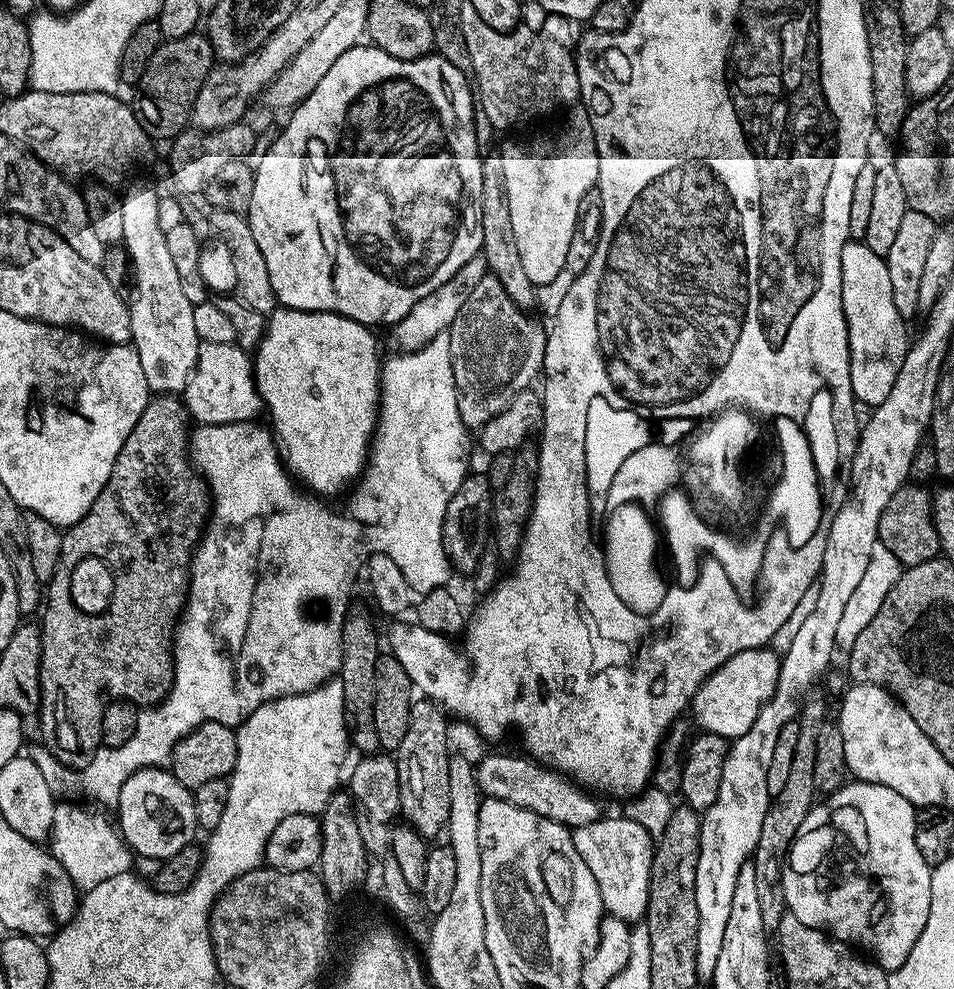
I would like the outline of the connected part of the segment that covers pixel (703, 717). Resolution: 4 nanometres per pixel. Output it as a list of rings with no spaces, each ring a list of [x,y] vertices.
[[[745,646],[741,652],[733,652],[724,665],[716,668],[714,674],[702,682],[690,705],[690,716],[697,729],[735,738],[746,734],[746,730],[754,726],[754,718],[758,718],[762,706],[776,692],[780,673],[780,656],[769,648]]]

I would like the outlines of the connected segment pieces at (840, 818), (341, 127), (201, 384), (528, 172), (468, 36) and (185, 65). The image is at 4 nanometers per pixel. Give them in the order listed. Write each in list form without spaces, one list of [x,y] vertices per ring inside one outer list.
[[[865,780],[845,783],[825,796],[828,797],[824,801],[821,799],[819,802],[813,803],[810,814],[806,814],[806,822],[802,822],[802,826],[798,830],[792,849],[788,851],[788,859],[782,878],[784,903],[787,911],[794,918],[798,918],[798,922],[806,922],[806,926],[824,932],[834,940],[843,940],[845,944],[855,946],[861,953],[871,957],[885,972],[890,973],[898,970],[898,966],[902,966],[902,962],[906,962],[906,958],[910,958],[910,950],[914,950],[914,942],[918,942],[922,930],[926,930],[926,918],[930,918],[930,882],[934,872],[922,858],[921,851],[918,850],[918,845],[915,842],[918,809],[915,804],[902,798],[902,794],[898,794],[898,790],[890,790],[890,786],[882,786],[881,784],[868,784]]]
[[[357,46],[346,50],[341,57],[334,62],[330,70],[326,70],[326,78],[322,78],[318,82],[318,86],[314,86],[314,90],[299,104],[291,109],[292,117],[288,120],[288,125],[277,135],[272,141],[272,145],[262,153],[259,157],[260,165],[255,165],[254,171],[254,194],[252,195],[252,206],[250,209],[250,223],[252,225],[252,233],[254,238],[260,244],[262,250],[262,258],[266,260],[266,274],[270,274],[270,286],[276,292],[277,301],[285,308],[297,308],[303,312],[337,312],[339,316],[348,316],[351,320],[356,320],[360,324],[369,326],[377,326],[376,324],[388,324],[394,326],[416,305],[422,298],[428,296],[434,290],[441,288],[447,280],[462,268],[462,266],[473,259],[473,256],[481,249],[480,239],[480,195],[482,194],[483,168],[481,165],[482,146],[476,140],[476,131],[474,130],[474,114],[477,109],[474,107],[474,92],[470,87],[469,77],[458,74],[458,70],[454,70],[454,66],[450,66],[450,62],[446,62],[438,54],[429,54],[420,56],[417,60],[399,60],[390,54],[386,54],[380,48],[375,46]]]
[[[201,341],[199,362],[192,379],[182,393],[189,417],[200,424],[229,424],[253,421],[263,411],[263,400],[257,392],[251,355],[238,344],[206,343]]]
[[[576,106],[568,114],[556,140],[536,144],[532,152],[520,152],[518,145],[508,144],[500,156],[514,241],[523,269],[535,286],[550,282],[565,271],[566,250],[570,250],[570,238],[574,238],[580,203],[587,192],[597,187],[600,179],[598,150],[588,110]]]
[[[464,2],[459,5],[460,13],[460,32],[464,36],[466,42],[466,50],[470,54],[470,62],[472,63],[471,79],[474,81],[474,92],[478,97],[478,108],[486,114],[486,118],[490,118],[493,129],[512,128],[515,124],[524,124],[527,120],[536,120],[539,116],[548,116],[551,112],[556,112],[559,108],[567,109],[569,106],[575,105],[580,100],[580,83],[578,82],[578,70],[576,69],[576,41],[577,33],[572,33],[574,28],[573,21],[565,20],[563,16],[545,15],[544,21],[541,22],[540,28],[524,28],[517,27],[510,32],[499,32],[490,26],[486,26],[486,22],[482,22],[482,18],[478,18],[478,10],[474,10],[474,6],[470,2]]]
[[[197,30],[186,34],[182,38],[164,40],[160,43],[158,50],[154,50],[150,62],[146,62],[146,70],[142,74],[138,85],[140,93],[137,94],[136,100],[134,99],[136,117],[140,119],[144,133],[149,138],[156,142],[159,142],[159,140],[168,142],[181,135],[185,131],[184,127],[189,127],[192,119],[192,103],[196,101],[198,90],[212,67],[214,67],[212,43],[208,41],[207,35],[203,31]]]

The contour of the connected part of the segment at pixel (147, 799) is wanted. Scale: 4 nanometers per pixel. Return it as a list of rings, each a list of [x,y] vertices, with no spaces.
[[[143,768],[123,783],[116,805],[120,820],[118,830],[135,855],[158,858],[163,862],[195,841],[200,827],[192,793],[166,768]]]

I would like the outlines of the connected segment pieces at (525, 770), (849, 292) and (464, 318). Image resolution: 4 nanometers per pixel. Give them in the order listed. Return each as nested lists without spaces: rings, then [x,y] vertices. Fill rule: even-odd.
[[[492,752],[489,756],[482,757],[480,764],[478,760],[475,765],[476,785],[487,799],[510,802],[514,806],[530,810],[542,818],[550,818],[550,822],[558,822],[562,827],[569,830],[578,826],[590,826],[590,822],[601,820],[600,804],[596,801],[599,799],[589,789],[577,784],[575,780],[569,778],[565,773],[557,772],[555,768],[547,767],[527,755],[519,755],[511,756],[508,752]]]
[[[849,239],[842,250],[842,310],[848,327],[852,394],[861,405],[868,404],[869,409],[874,409],[886,402],[890,389],[894,387],[894,378],[898,378],[898,370],[902,370],[902,362],[910,347],[909,325],[898,314],[898,306],[894,306],[894,290],[890,290],[887,259],[874,254],[870,246],[854,239]]]
[[[486,274],[483,278],[476,283],[470,290],[470,294],[466,298],[466,302],[462,302],[462,310],[458,310],[458,314],[454,318],[452,327],[447,329],[446,335],[450,342],[450,358],[452,359],[452,369],[454,370],[454,386],[456,387],[456,393],[458,394],[458,414],[462,418],[465,428],[469,430],[479,430],[484,427],[485,424],[490,423],[494,417],[504,413],[506,406],[516,397],[517,393],[525,391],[529,387],[528,384],[532,379],[541,375],[544,367],[544,355],[546,354],[546,342],[548,337],[545,329],[540,329],[540,324],[536,320],[527,320],[525,309],[519,308],[514,301],[511,300],[509,294],[506,294],[506,290],[503,289],[502,284],[496,276]]]

